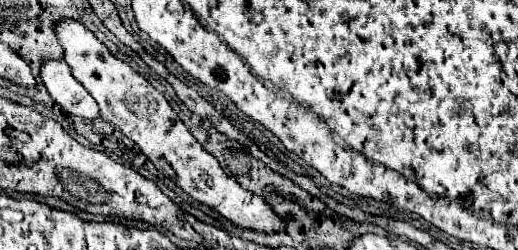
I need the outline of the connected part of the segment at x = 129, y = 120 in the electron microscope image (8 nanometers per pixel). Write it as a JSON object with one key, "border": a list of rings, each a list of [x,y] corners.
{"border":[[[63,18],[55,22],[55,36],[63,46],[63,60],[71,68],[71,74],[99,104],[101,118],[111,122],[129,140],[133,140],[159,172],[169,176],[197,202],[211,206],[221,216],[241,228],[253,228],[259,232],[283,230],[283,220],[265,204],[265,200],[241,188],[233,178],[229,178],[221,170],[219,162],[193,138],[189,128],[179,118],[175,118],[177,114],[173,112],[165,96],[157,92],[129,64],[115,58],[109,48],[95,38],[91,30],[87,30],[81,22],[73,18]]]}

